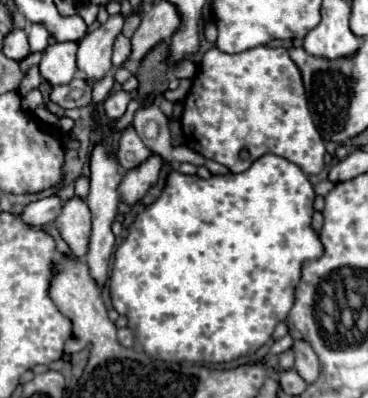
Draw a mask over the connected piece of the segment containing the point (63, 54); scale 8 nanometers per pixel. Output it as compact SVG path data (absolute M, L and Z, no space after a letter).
M56 42L48 46L40 60L40 74L52 86L68 84L76 72L78 42Z

